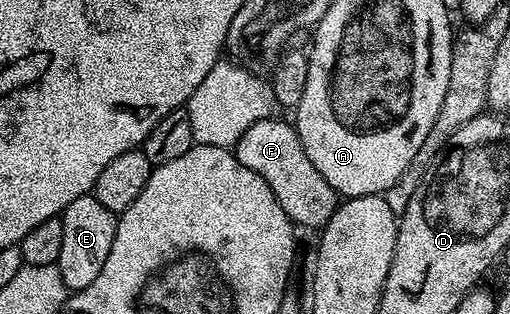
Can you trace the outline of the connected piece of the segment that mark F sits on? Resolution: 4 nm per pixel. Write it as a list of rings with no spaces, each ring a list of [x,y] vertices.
[[[273,117],[250,125],[250,129],[246,129],[237,141],[234,154],[242,165],[246,165],[246,169],[254,169],[254,173],[270,185],[278,205],[282,205],[286,217],[297,228],[322,229],[330,217],[334,217],[338,206],[336,190],[330,181],[326,181],[326,177],[322,177],[322,173],[318,173],[318,169],[314,169],[310,157],[306,157],[306,149],[302,149],[295,126],[289,120],[287,123],[284,119]]]

